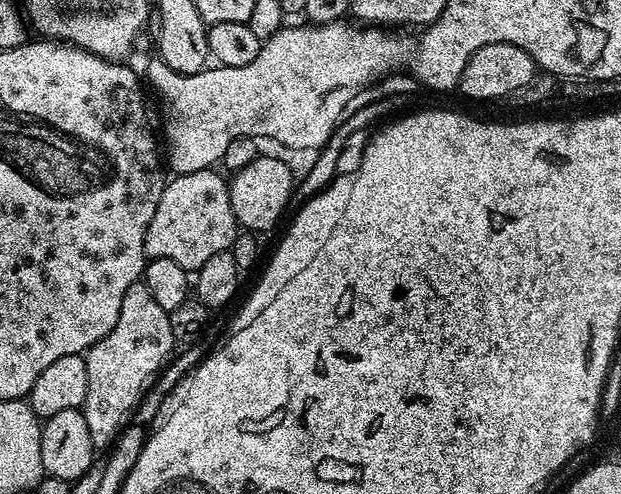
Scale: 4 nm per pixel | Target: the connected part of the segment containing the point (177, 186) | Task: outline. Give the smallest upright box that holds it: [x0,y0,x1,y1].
[145,170,238,270]

